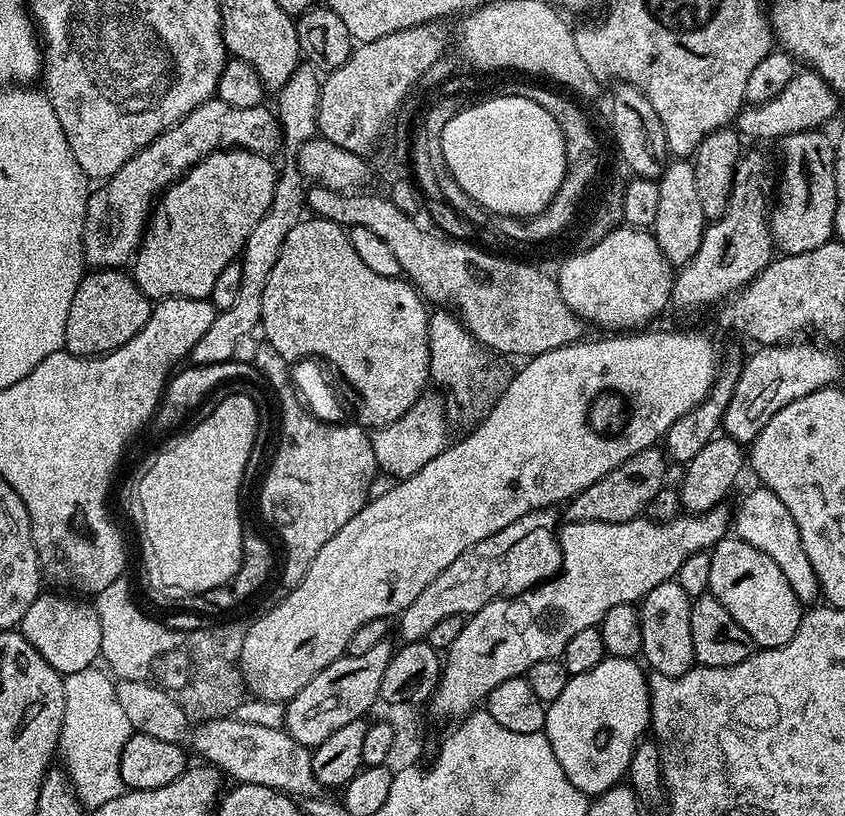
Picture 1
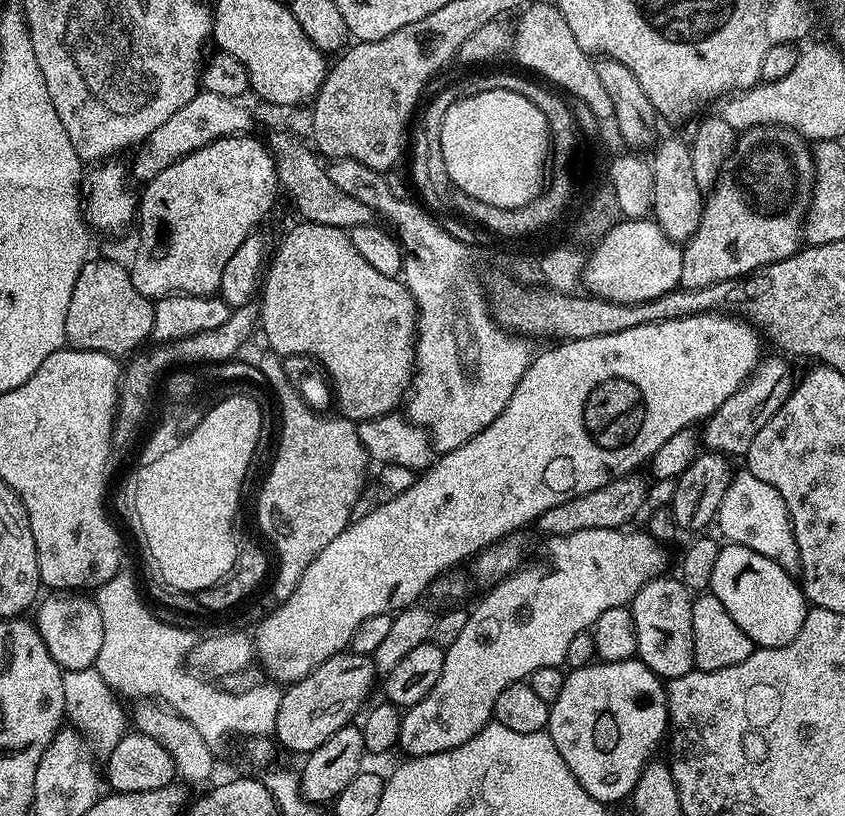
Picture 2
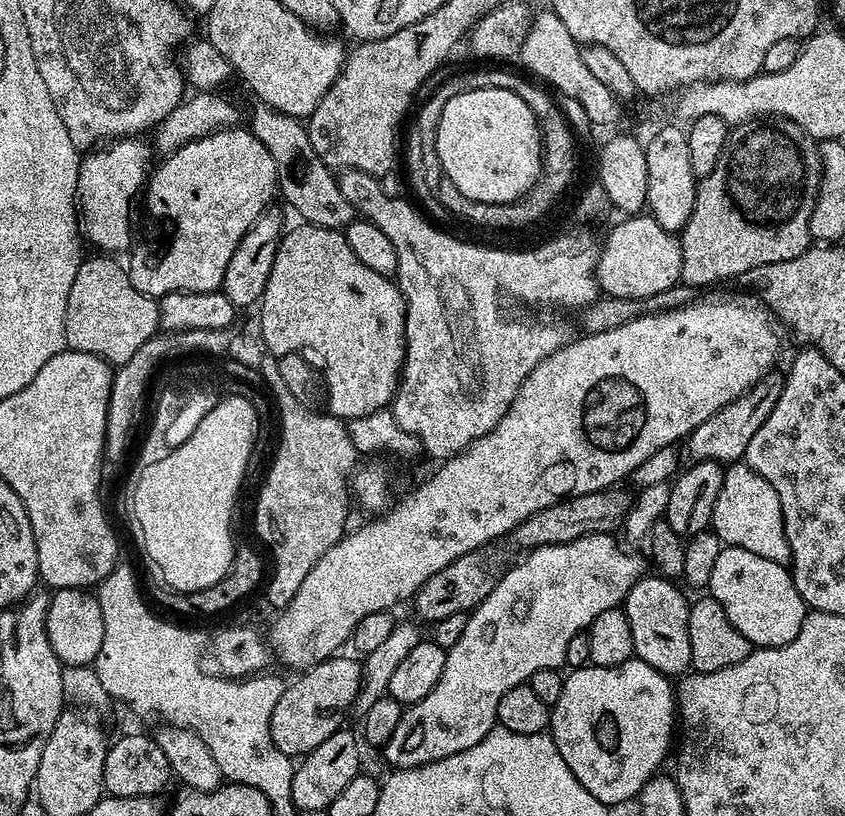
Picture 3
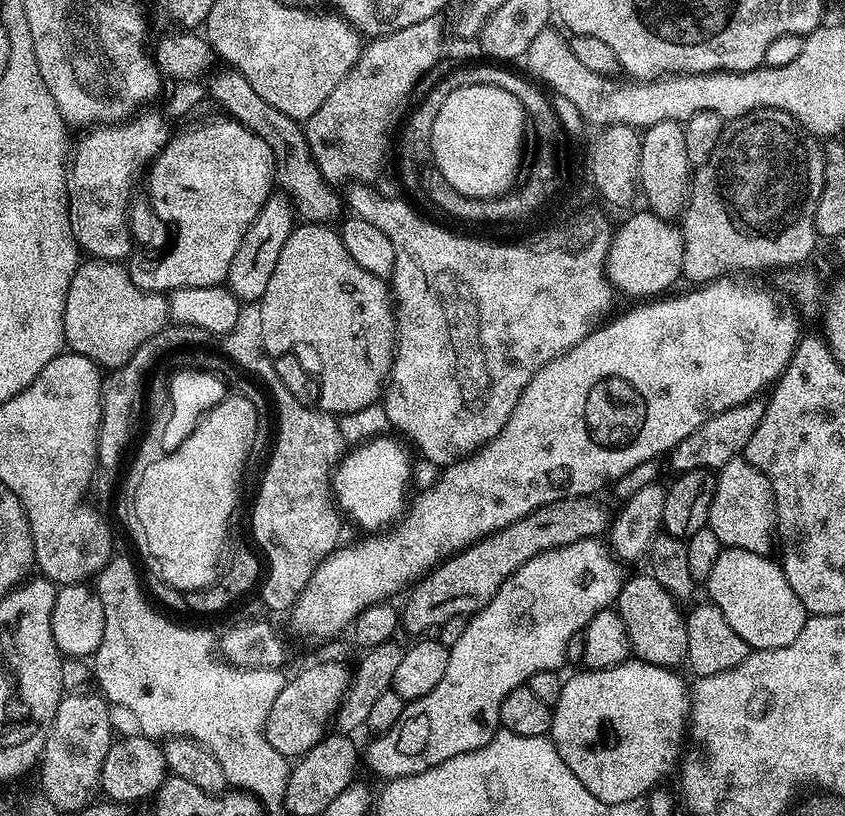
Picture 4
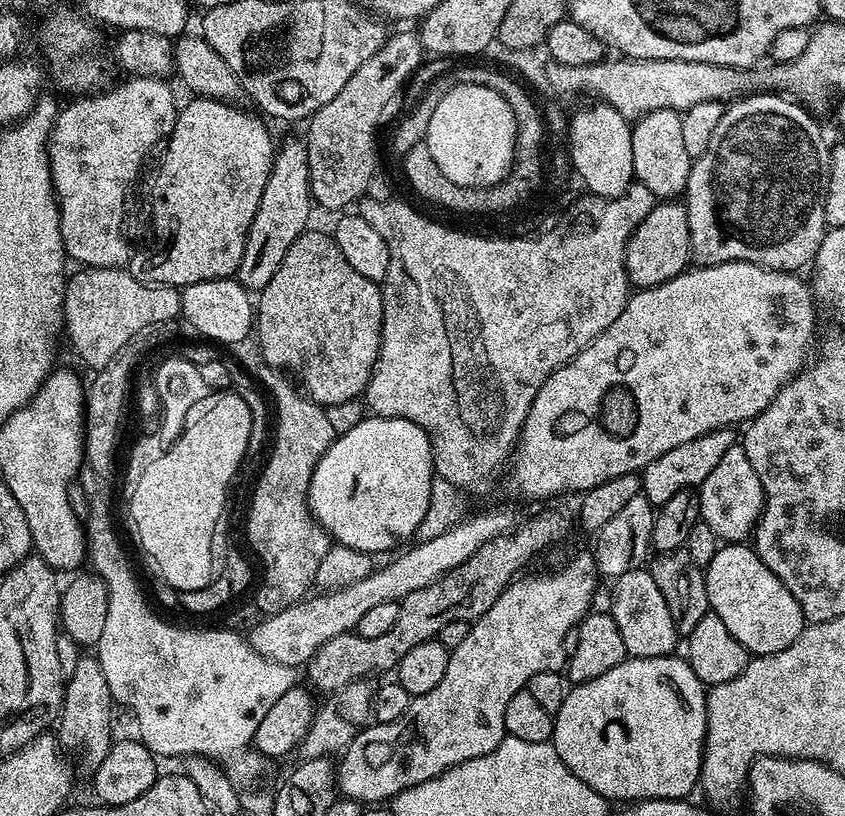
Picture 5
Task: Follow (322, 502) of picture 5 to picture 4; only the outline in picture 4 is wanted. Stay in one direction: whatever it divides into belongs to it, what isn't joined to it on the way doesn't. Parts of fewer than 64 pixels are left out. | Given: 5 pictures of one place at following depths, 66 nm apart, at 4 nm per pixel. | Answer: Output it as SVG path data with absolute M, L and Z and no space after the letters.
M388 434L355 445L336 464L330 476L330 492L335 507L360 528L384 530L395 525L406 508L404 499L408 496L408 483L412 484L414 480L413 465L414 460L408 457L407 450L398 441L391 440Z

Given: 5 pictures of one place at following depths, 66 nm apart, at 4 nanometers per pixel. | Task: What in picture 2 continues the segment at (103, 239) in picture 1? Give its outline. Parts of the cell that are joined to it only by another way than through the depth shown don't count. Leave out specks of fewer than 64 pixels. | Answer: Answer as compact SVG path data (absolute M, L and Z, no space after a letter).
M203 90L197 91L194 98L190 98L190 102L186 102L186 106L182 106L182 110L177 110L171 118L166 118L166 122L162 122L162 126L158 126L158 130L154 130L154 134L147 136L143 144L135 149L136 161L133 162L132 168L130 164L130 172L140 179L140 182L153 180L162 170L166 170L168 166L174 162L178 162L184 156L188 156L194 150L204 148L208 144L213 144L215 140L221 140L224 136L239 136L248 134L252 129L252 112L246 105L240 104L239 99L231 100L222 94L214 94Z

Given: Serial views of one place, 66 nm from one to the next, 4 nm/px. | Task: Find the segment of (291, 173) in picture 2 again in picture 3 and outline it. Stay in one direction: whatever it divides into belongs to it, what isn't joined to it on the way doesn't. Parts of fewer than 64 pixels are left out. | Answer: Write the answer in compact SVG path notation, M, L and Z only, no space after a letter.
M256 106L252 112L250 130L264 143L266 150L270 150L276 167L279 195L288 199L289 206L300 215L303 223L343 230L357 219L356 207L342 194L333 169L326 167L315 152L306 146L308 129L297 117L267 106Z

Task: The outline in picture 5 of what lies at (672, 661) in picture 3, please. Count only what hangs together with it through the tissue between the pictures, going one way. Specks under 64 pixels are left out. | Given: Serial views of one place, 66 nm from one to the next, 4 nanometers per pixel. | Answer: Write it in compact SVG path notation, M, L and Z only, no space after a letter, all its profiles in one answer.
M644 566L632 569L616 578L611 586L610 615L614 622L618 622L618 631L622 634L622 642L626 642L628 656L658 658L673 655L677 651L678 633L674 618L670 618L670 609L666 607L666 598L662 598L662 590L658 590L651 571Z

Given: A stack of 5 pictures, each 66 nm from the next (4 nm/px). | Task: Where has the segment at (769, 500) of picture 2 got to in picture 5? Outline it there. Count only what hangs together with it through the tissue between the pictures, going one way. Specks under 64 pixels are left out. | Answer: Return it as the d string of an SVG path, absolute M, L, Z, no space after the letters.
M725 447L722 458L718 458L718 466L714 466L714 470L710 470L710 474L706 474L704 481L698 485L698 499L700 520L714 530L717 541L744 542L753 535L756 521L764 512L764 491L743 447Z

